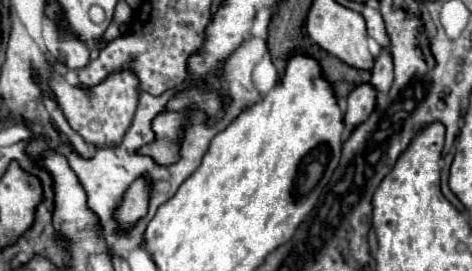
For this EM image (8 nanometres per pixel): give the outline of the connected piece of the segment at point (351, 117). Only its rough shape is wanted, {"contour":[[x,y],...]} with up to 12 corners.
{"contour":[[370,83],[356,87],[346,99],[344,123],[360,125],[376,107]]}

